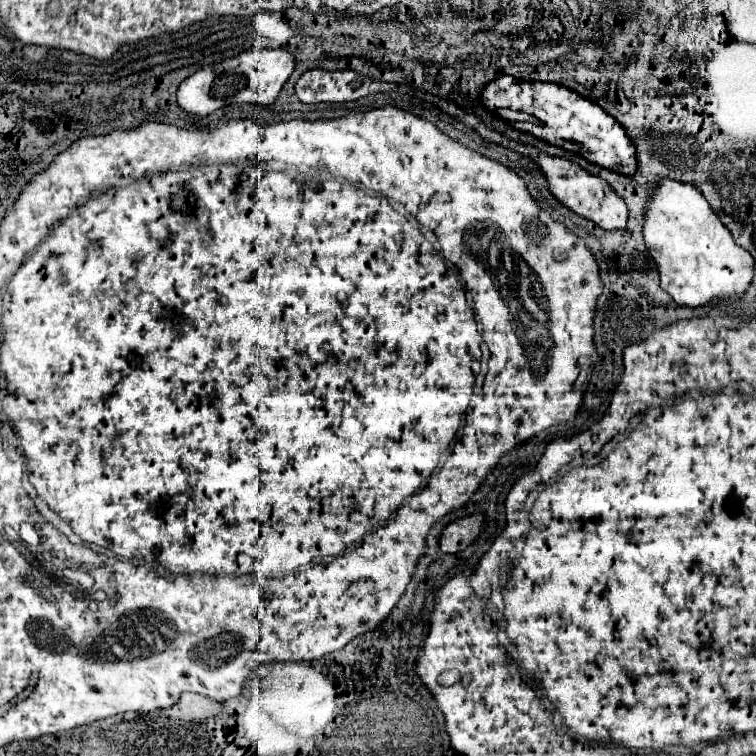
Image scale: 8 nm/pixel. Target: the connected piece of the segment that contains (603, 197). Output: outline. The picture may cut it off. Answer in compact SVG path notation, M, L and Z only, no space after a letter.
M521 146L519 152L529 154L537 162L537 166L541 166L541 170L545 172L545 176L549 178L549 190L555 194L555 198L561 204L565 204L567 208L571 208L579 216L583 216L587 220L593 220L603 230L621 230L621 228L625 228L629 210L627 210L623 198L603 178L589 174L585 168L581 168L579 164L575 164L575 162L571 162L567 158L549 156L545 152L539 152L537 148Z

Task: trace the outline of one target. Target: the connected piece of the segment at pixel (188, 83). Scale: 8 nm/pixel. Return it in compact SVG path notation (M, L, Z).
M249 48L235 58L223 60L213 66L205 66L181 82L177 90L177 102L185 112L195 116L207 116L227 104L261 104L275 102L279 90L295 70L295 56L285 48Z

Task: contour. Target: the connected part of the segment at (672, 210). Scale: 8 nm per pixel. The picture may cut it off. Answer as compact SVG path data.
M659 180L645 212L643 236L651 258L657 262L661 288L669 292L679 306L701 308L711 300L743 296L753 280L753 256L733 242L731 232L721 224L693 184Z

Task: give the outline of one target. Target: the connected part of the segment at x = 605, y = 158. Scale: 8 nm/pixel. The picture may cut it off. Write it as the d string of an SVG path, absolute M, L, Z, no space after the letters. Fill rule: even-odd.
M503 76L487 84L487 92L483 92L483 102L491 110L509 108L515 112L527 112L543 122L543 124L533 124L533 122L515 124L515 128L521 132L529 132L537 138L547 140L549 144L577 152L583 158L601 164L605 168L611 168L623 176L631 178L637 172L635 144L627 136L625 128L611 114L607 114L597 102L583 98L565 86L553 82L525 82L513 76Z

